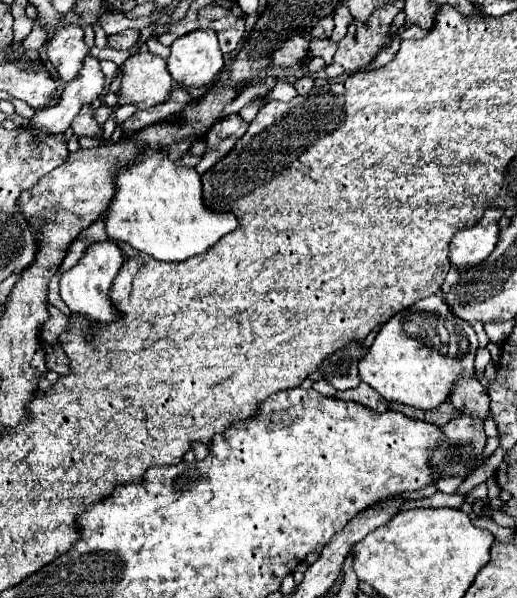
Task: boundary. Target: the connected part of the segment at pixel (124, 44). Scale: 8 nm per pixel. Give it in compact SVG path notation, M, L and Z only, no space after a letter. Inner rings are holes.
M125 30L125 32L121 32L121 34L111 36L109 46L127 52L127 50L131 50L137 42L139 42L139 30Z

